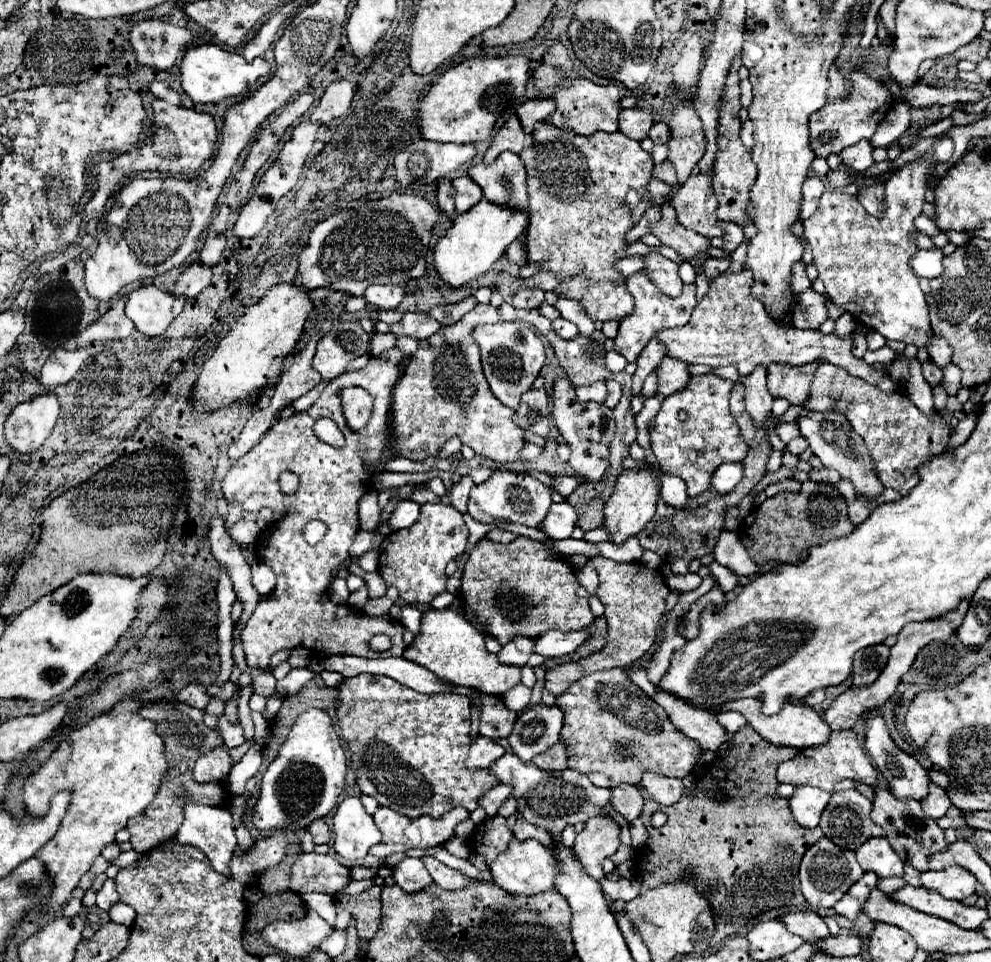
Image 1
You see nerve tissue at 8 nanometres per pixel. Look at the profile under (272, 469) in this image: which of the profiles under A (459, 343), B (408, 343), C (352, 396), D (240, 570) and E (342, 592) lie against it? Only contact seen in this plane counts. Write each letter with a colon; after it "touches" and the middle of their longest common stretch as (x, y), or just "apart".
A: touches (389, 416)
B: touches (401, 351)
C: touches (342, 409)
D: touches (252, 613)
E: touches (330, 597)

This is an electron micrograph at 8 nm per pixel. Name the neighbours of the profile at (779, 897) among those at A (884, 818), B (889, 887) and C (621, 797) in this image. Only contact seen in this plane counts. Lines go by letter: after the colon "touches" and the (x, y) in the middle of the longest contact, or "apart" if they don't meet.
A: apart
B: apart
C: touches (642, 806)

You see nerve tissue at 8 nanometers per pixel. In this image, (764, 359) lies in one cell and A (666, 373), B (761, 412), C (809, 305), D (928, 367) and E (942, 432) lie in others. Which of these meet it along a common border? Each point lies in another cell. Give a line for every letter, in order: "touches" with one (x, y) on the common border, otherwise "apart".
A: touches (677, 359)
B: touches (754, 368)
C: touches (804, 328)
D: apart
E: touches (860, 379)

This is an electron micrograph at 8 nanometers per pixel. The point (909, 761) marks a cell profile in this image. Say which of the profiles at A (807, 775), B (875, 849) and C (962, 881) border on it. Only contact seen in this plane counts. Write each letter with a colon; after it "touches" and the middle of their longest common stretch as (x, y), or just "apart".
A: touches (872, 760)
B: apart
C: apart

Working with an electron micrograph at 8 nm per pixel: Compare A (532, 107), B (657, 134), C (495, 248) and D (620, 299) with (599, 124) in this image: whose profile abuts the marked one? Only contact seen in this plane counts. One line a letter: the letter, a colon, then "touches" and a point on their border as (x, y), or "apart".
A: touches (550, 114)
B: apart
C: apart
D: touches (577, 132)

